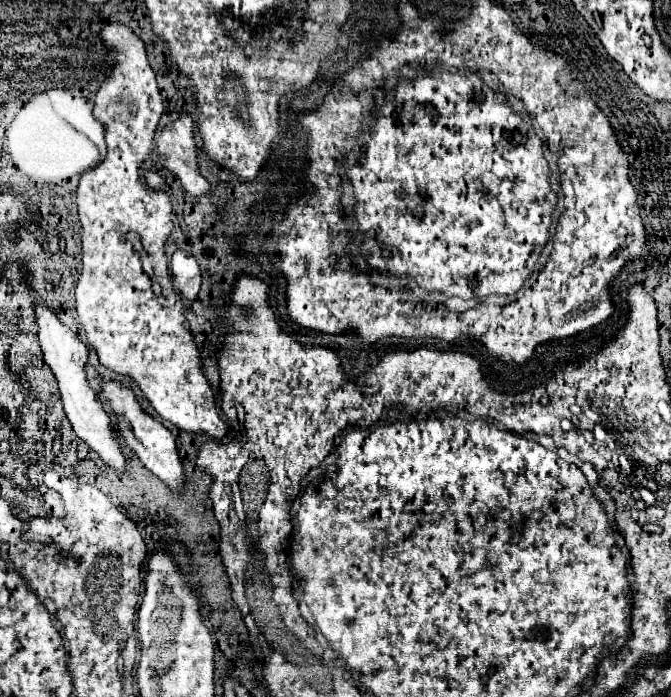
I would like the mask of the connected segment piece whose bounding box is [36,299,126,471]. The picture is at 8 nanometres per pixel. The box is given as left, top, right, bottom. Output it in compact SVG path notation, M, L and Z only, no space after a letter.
M36 299L36 315L38 315L38 327L40 327L38 329L38 337L40 337L42 351L44 351L44 361L48 363L48 367L54 373L54 377L58 379L64 411L68 415L68 421L72 423L74 433L90 449L94 449L110 467L114 467L116 471L124 471L126 455L122 455L122 451L120 451L120 443L118 443L118 435L114 433L114 425L112 425L108 413L104 411L102 403L96 399L96 393L86 383L84 365L88 361L88 347L76 337L74 331L64 327L56 319L56 315L44 303L40 303L38 299Z

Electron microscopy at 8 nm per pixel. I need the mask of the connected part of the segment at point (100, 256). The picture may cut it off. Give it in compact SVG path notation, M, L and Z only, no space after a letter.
M108 23L98 33L102 45L114 53L110 75L100 83L94 99L94 117L104 125L108 155L94 169L88 169L78 183L78 219L82 225L82 273L76 285L76 313L86 331L88 345L98 353L104 367L128 375L142 389L156 413L184 431L204 431L222 439L228 431L216 413L216 399L210 383L200 369L200 355L184 317L182 299L174 293L168 277L164 241L172 231L172 201L166 191L152 191L140 177L140 163L152 153L152 137L164 111L156 85L156 75L148 65L146 49L140 37L122 23Z

